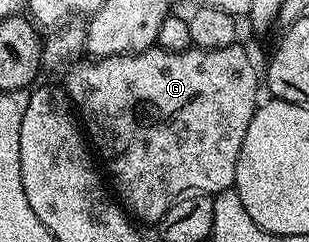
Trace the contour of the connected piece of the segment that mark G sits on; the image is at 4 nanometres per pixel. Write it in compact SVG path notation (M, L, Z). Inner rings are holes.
M236 43L220 49L196 49L192 47L176 53L152 47L140 53L133 53L129 57L79 59L66 70L67 85L65 84L65 92L67 100L71 102L90 144L101 162L102 168L105 170L106 176L108 178L111 176L115 180L114 196L136 222L152 221L152 223L158 223L162 221L165 211L169 211L169 207L174 201L179 200L180 197L188 193L214 195L223 193L226 189L234 186L237 155L241 151L241 143L245 143L245 131L249 131L249 119L253 119L256 108L261 101L261 96L259 97L259 89L261 93L260 70L259 73L255 70L250 55L241 46L242 44Z

